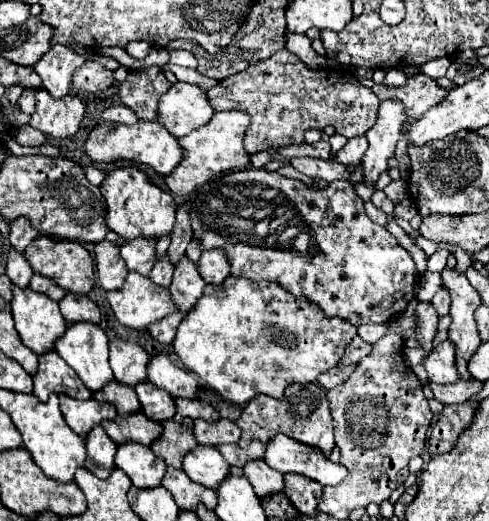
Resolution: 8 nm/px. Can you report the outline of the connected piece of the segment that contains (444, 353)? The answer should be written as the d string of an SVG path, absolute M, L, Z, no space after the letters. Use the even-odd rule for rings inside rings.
M443 340L433 348L433 352L425 358L425 370L431 382L449 384L459 380L457 364L455 364L455 344L451 340Z

